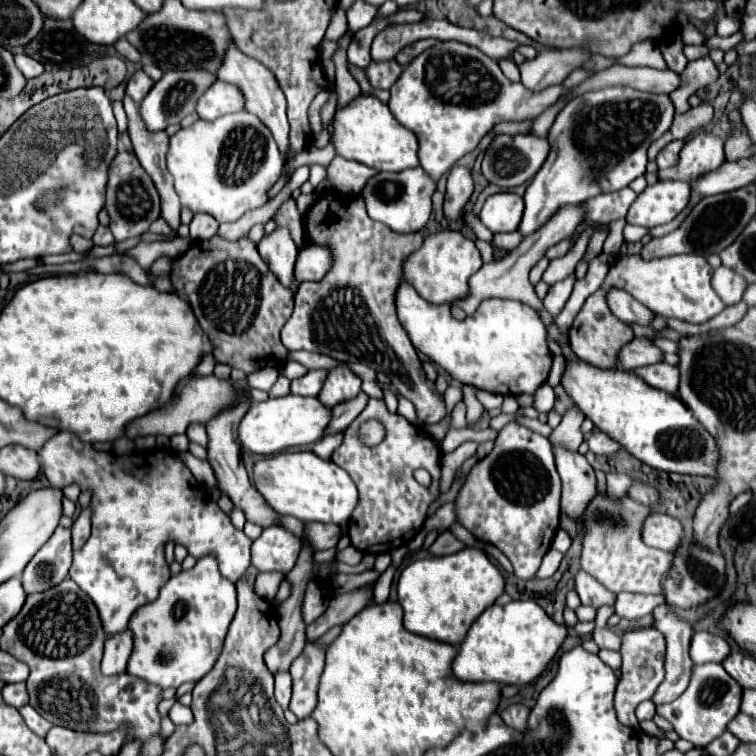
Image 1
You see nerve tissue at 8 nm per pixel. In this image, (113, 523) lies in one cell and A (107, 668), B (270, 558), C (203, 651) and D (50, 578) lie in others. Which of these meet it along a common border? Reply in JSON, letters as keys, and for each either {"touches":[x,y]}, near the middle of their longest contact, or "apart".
{"A":{"touches":[117,634]},"B":{"touches":[250,552]},"C":{"touches":[218,566]},"D":{"touches":[71,563]}}

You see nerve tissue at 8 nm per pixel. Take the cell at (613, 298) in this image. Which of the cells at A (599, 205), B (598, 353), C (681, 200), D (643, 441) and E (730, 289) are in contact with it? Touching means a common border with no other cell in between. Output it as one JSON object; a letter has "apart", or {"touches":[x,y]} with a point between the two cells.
{"A":"apart","B":{"touches":[610,309]},"C":"apart","D":"apart","E":"apart"}

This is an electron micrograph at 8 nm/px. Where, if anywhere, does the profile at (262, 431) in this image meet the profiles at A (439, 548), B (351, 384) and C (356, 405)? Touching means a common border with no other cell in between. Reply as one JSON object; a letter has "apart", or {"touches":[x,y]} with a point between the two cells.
{"A":"apart","B":{"touches":[322,403]},"C":{"touches":[328,422]}}

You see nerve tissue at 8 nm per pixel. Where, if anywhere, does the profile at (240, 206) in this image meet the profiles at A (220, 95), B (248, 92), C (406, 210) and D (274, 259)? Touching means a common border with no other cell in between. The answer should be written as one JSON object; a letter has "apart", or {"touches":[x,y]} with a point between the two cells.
{"A":{"touches":[220,116]},"B":{"touches":[267,127]},"C":"apart","D":"apart"}

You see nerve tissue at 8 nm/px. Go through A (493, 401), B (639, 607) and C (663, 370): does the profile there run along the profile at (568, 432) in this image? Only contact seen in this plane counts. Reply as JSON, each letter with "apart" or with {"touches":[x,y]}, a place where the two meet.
{"A":"apart","B":"apart","C":"apart"}

